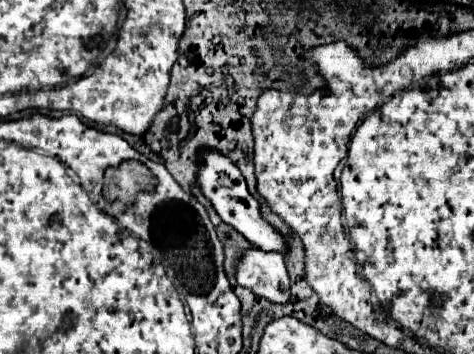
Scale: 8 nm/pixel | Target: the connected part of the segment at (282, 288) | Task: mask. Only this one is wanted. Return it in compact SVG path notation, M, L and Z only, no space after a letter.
M247 248L235 264L237 284L253 290L255 296L271 302L289 300L289 276L283 254L265 252L261 248Z

